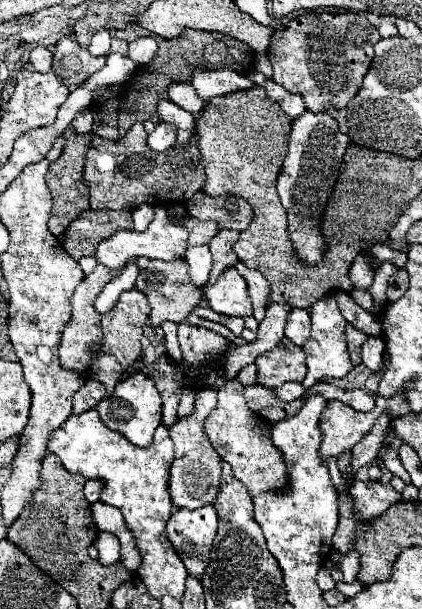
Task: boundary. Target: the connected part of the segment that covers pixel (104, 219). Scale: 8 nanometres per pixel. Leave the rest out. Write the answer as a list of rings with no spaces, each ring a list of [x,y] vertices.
[[[87,209],[67,227],[67,239],[63,241],[65,251],[71,257],[93,255],[99,241],[107,239],[119,229],[133,229],[131,211],[93,211]]]

